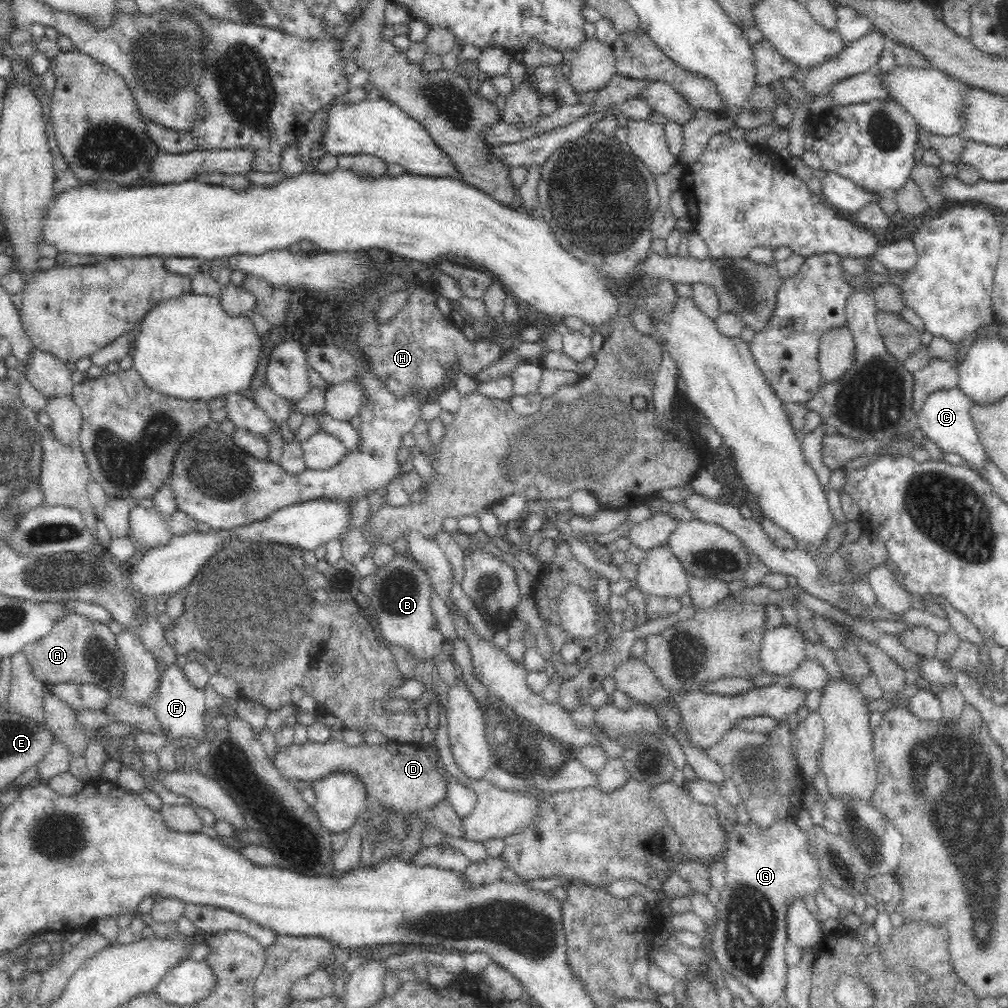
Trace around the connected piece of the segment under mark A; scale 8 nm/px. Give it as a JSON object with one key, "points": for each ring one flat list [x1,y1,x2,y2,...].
{"points":[[69,612,52,624,52,628,46,636,26,645,22,651,32,667,34,676,37,676,44,683,94,684,104,690,110,690,110,688,122,686,124,682,125,657,118,650,115,634,110,631,108,624,90,620,86,616]]}

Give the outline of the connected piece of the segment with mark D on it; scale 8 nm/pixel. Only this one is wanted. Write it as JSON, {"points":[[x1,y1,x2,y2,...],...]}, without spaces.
{"points":[[330,740,325,743,311,743,308,741,302,746,292,744,287,749,279,749,275,765,278,770,292,781,308,780,317,781,332,773,350,773,362,781,367,796,376,798,382,806,396,812,410,814,427,814,434,805,446,800,449,790,449,778,451,775,442,761,435,755,428,753,428,748,423,744,402,743,401,741,389,740,380,746,368,746,365,742,359,746,349,746,343,740]]}

